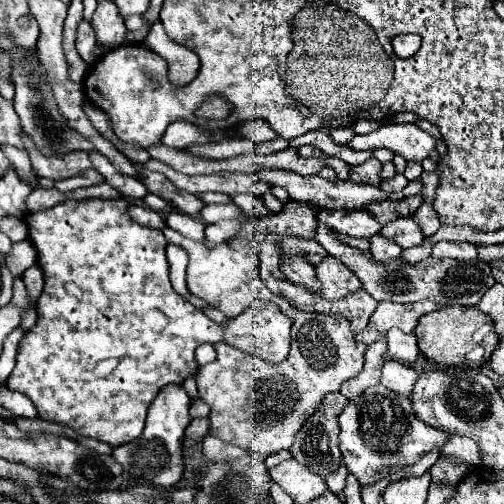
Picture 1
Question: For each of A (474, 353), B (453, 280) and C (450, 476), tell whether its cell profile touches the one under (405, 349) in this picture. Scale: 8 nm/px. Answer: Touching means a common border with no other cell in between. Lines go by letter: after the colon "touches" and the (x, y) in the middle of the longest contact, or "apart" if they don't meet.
A: touches (417, 342)
B: apart
C: apart

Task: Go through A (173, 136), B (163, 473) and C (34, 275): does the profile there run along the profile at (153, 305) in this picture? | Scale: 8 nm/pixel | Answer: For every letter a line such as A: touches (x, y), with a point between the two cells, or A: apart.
A: apart
B: touches (146, 414)
C: touches (43, 280)

